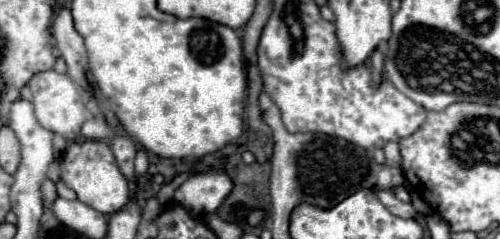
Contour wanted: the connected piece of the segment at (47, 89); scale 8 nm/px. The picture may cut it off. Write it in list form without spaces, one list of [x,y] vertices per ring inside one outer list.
[[[45,70],[45,72],[37,72],[31,82],[29,88],[33,92],[33,106],[35,106],[35,116],[39,120],[39,124],[59,136],[63,136],[65,140],[73,142],[79,140],[81,134],[81,124],[85,122],[85,102],[83,102],[83,92],[79,86],[75,86],[75,82],[71,82],[71,78],[67,74],[59,74],[55,70]]]

